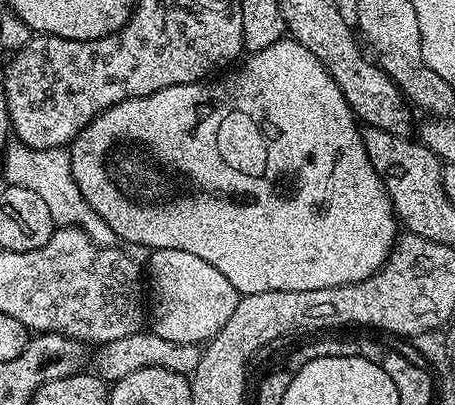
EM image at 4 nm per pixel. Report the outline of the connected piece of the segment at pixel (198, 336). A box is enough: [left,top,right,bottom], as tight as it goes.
[147,249,238,345]

